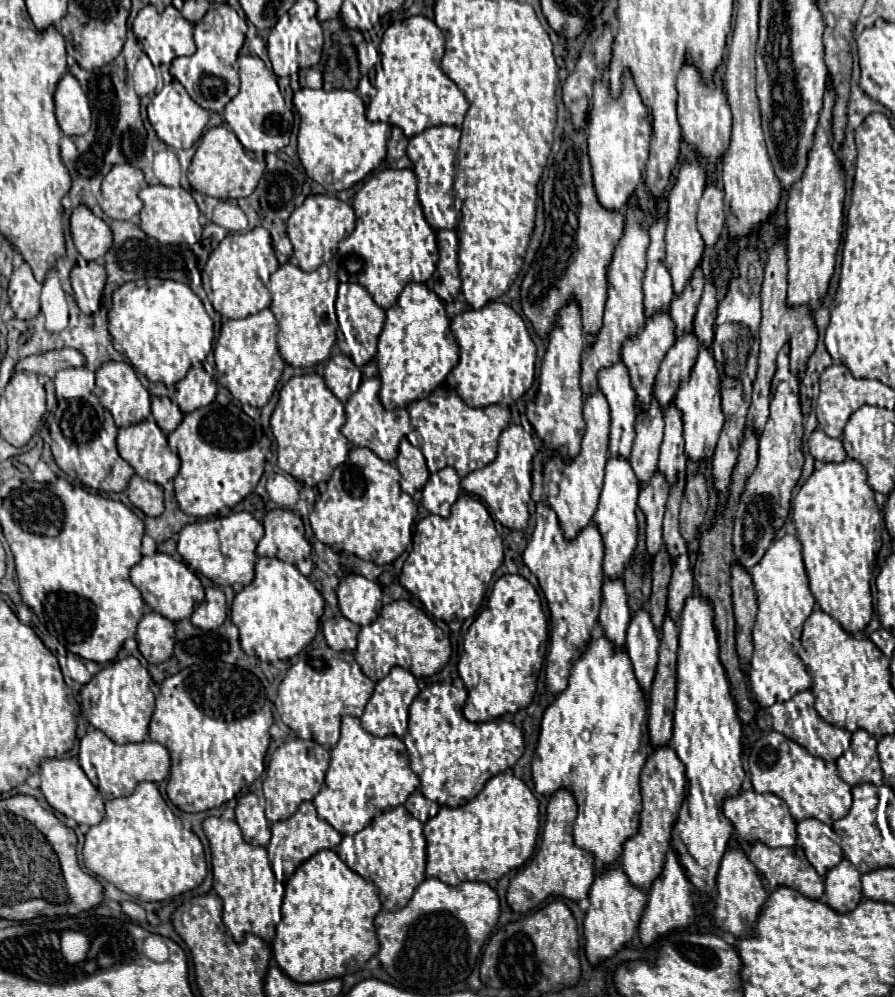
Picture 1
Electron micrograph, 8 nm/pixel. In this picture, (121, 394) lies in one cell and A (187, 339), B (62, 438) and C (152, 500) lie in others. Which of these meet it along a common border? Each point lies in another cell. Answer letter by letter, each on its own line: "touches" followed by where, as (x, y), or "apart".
A: touches (130, 365)
B: touches (105, 408)
C: apart

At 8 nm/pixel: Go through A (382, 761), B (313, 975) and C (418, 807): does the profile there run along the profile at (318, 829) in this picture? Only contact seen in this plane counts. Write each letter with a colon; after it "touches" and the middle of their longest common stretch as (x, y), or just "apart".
A: touches (326, 820)
B: touches (307, 860)
C: apart

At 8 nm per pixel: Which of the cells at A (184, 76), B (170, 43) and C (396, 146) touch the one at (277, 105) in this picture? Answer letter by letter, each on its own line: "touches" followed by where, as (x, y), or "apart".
A: touches (237, 91)
B: apart
C: apart

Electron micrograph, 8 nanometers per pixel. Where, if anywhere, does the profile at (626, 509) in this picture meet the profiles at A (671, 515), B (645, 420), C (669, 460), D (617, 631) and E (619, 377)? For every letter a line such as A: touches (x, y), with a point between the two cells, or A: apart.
A: apart
B: touches (634, 473)
C: apart
D: touches (614, 577)
E: touches (619, 456)

